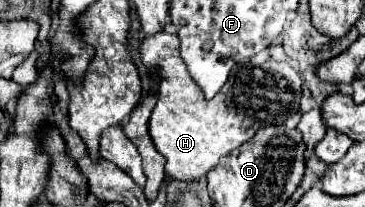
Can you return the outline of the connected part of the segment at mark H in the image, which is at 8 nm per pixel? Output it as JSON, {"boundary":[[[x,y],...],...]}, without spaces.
{"boundary":[[[167,23],[163,31],[145,37],[141,45],[141,59],[155,75],[159,69],[159,99],[149,119],[151,139],[161,155],[165,155],[165,173],[171,179],[185,183],[205,177],[221,157],[249,141],[261,127],[271,121],[287,121],[299,111],[301,77],[289,63],[267,61],[263,65],[235,65],[229,81],[213,99],[205,99],[201,87],[189,75],[179,53],[177,27]]]}

